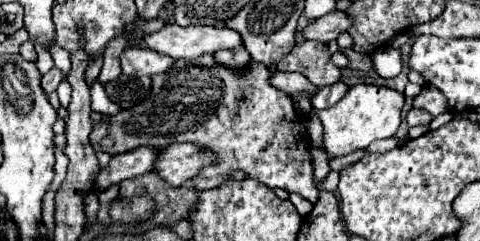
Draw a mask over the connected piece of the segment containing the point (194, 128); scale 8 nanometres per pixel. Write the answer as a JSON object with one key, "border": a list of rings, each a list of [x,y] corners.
{"border":[[[201,56],[197,60],[177,60],[169,72],[153,76],[153,90],[147,100],[133,106],[131,110],[121,110],[117,116],[111,116],[109,122],[99,122],[99,126],[95,126],[91,132],[91,142],[97,144],[105,136],[113,136],[119,154],[139,146],[167,146],[173,142],[195,142],[199,146],[213,150],[219,162],[203,168],[201,174],[191,180],[191,188],[195,190],[217,188],[229,178],[229,172],[243,170],[251,178],[257,178],[269,188],[283,188],[287,192],[295,192],[315,204],[319,190],[317,184],[313,182],[313,162],[309,160],[311,138],[305,126],[307,116],[295,108],[291,96],[273,88],[269,84],[269,78],[271,72],[257,62],[251,62],[249,72],[245,76],[237,76],[227,68],[217,66],[213,56]]]}

